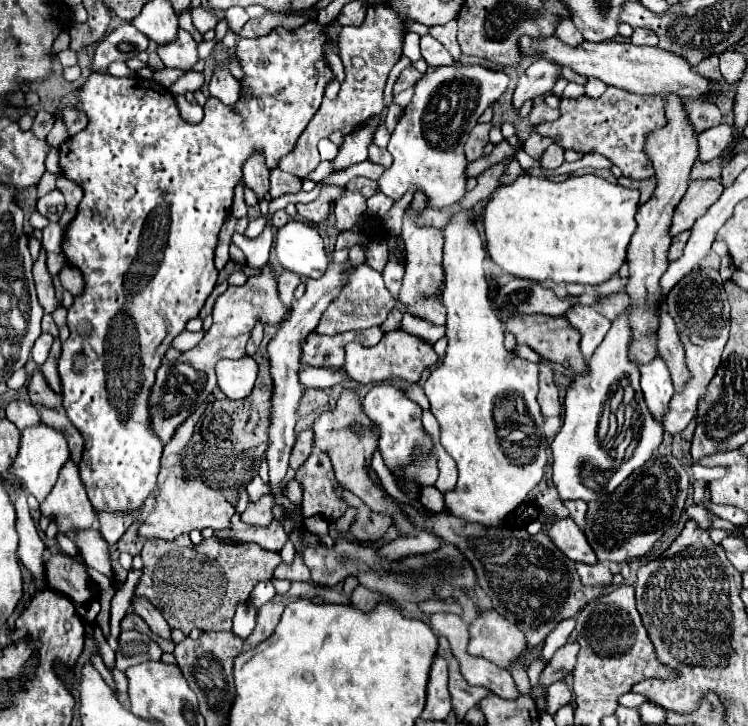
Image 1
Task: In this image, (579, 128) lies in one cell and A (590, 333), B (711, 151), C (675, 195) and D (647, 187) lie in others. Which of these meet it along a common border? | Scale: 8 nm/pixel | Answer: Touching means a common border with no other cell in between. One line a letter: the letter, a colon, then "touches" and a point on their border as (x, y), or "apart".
A: apart
B: apart
C: touches (651, 133)
D: touches (636, 178)

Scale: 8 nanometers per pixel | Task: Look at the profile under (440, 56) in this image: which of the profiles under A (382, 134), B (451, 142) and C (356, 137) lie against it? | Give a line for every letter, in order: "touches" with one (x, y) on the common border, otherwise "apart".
A: apart
B: touches (441, 66)
C: apart

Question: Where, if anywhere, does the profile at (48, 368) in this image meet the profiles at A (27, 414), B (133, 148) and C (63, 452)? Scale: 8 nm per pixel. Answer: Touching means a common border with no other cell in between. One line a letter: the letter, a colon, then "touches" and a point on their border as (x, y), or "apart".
A: apart
B: touches (58, 370)
C: apart

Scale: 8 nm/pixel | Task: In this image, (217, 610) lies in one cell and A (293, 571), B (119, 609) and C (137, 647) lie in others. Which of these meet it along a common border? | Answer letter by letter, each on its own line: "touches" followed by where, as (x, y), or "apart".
A: touches (275, 569)
B: touches (136, 584)
C: apart

